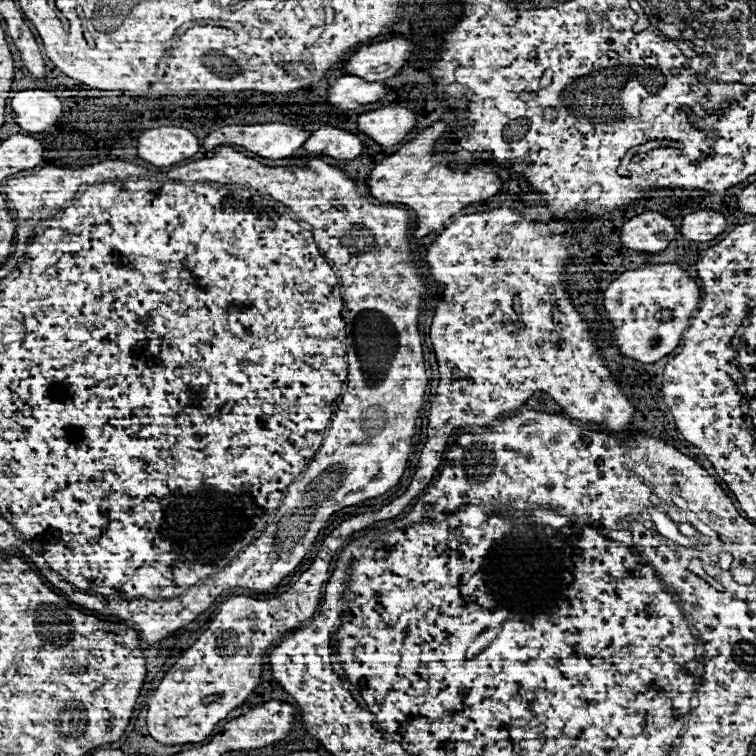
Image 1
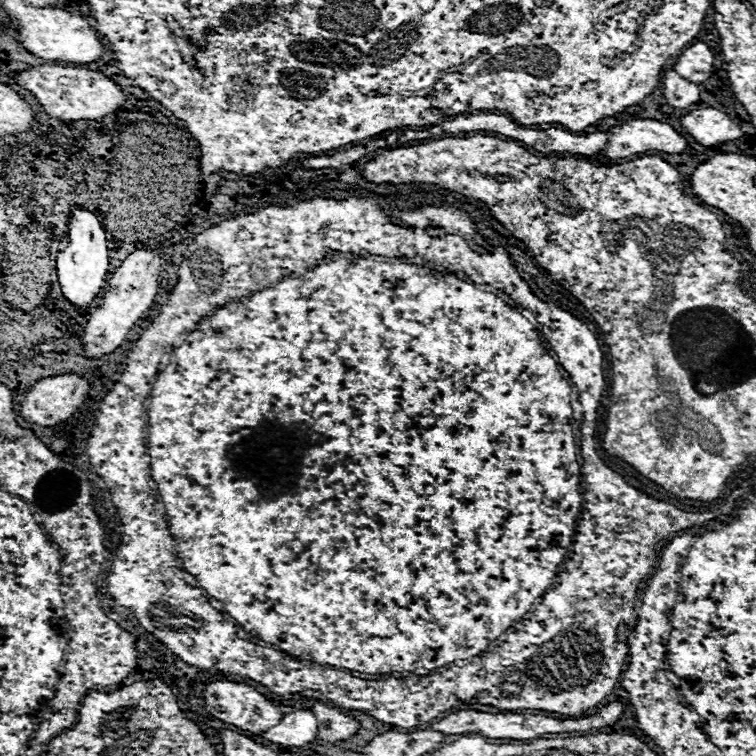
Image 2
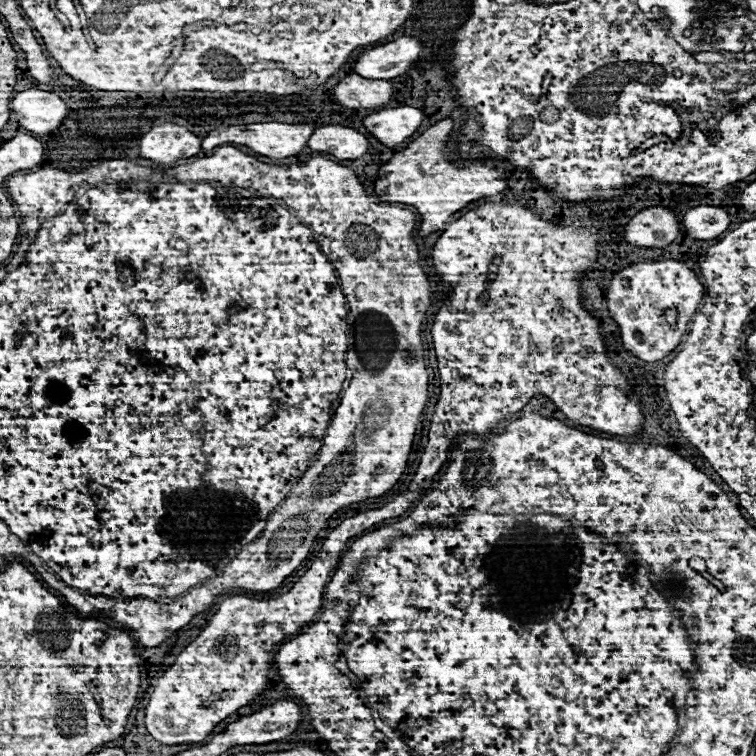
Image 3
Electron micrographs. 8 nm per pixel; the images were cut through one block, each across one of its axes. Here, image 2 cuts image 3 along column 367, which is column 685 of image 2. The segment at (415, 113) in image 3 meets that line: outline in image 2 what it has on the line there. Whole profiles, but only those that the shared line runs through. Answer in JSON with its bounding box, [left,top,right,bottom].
[680,108,746,146]

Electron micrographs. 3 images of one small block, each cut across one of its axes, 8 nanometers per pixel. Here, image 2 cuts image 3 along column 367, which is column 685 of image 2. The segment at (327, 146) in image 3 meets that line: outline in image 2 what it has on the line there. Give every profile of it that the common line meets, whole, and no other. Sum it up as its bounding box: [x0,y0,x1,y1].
[602,120,686,160]

